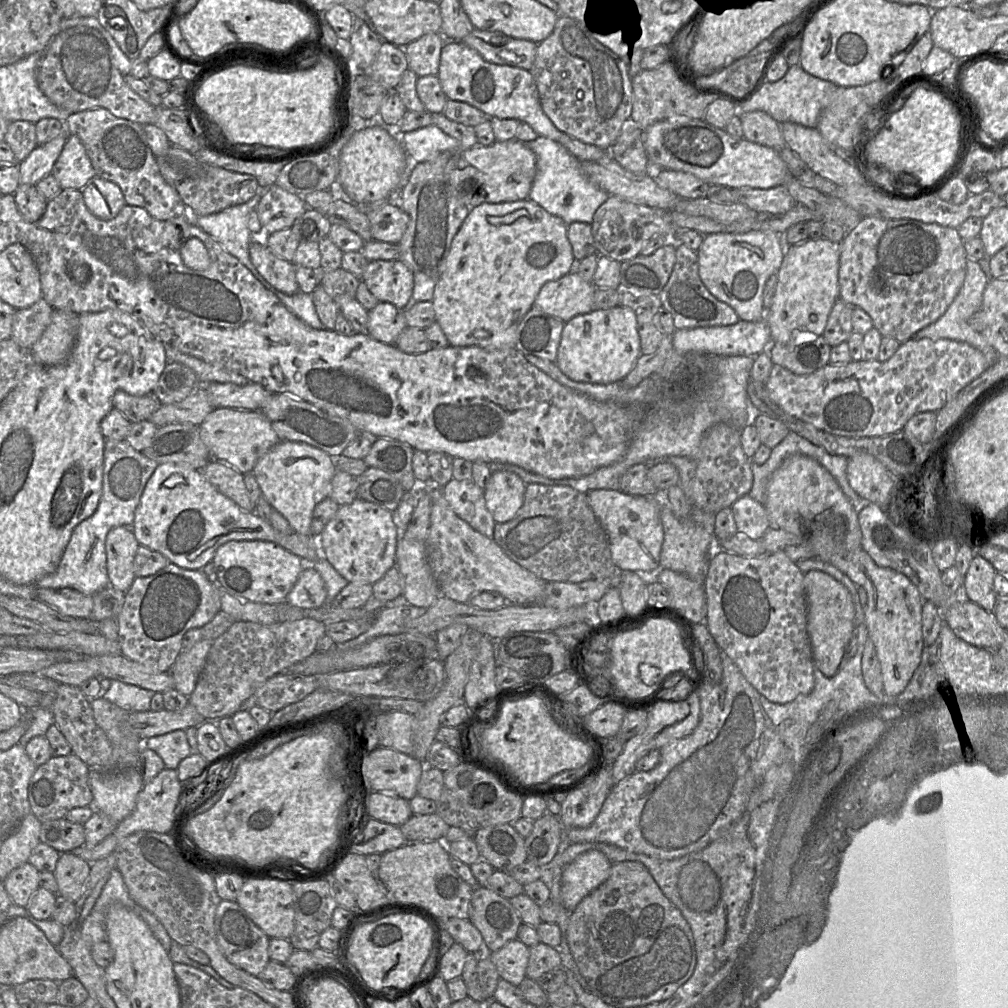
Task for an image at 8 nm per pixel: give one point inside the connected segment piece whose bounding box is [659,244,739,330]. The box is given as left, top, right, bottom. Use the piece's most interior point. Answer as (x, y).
(684, 296)

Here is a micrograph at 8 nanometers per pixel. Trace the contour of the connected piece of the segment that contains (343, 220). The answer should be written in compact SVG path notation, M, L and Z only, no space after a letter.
M334 200L326 208L317 209L331 224L340 224L356 232L365 242L373 240L367 215L350 204Z

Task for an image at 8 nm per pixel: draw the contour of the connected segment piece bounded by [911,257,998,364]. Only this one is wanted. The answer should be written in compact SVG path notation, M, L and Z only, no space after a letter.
M967 257L966 261L966 275L963 284L946 311L935 322L925 326L916 332L911 338L921 339L951 339L962 341L979 349L991 361L991 364L998 357L998 354L988 344L986 339L980 332L973 330L969 324L969 318L981 309L983 292L988 283L988 279L978 261Z

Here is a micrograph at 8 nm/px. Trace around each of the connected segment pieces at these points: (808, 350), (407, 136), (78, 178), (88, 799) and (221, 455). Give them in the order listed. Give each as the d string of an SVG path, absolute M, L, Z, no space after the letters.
M821 334L814 340L796 345L769 340L763 351L769 355L773 364L797 375L807 375L829 362L831 346Z
M429 125L400 135L403 148L414 163L431 160L438 153L463 149L456 139L450 137L435 125Z
M68 135L52 174L62 190L82 190L96 176L91 160L78 136Z
M73 753L66 756L52 756L47 762L38 766L28 786L31 812L44 822L64 818L76 807L92 807L93 795L88 783L90 769Z
M214 408L199 425L199 431L212 459L242 474L252 472L258 460L281 441L268 418L260 410Z

